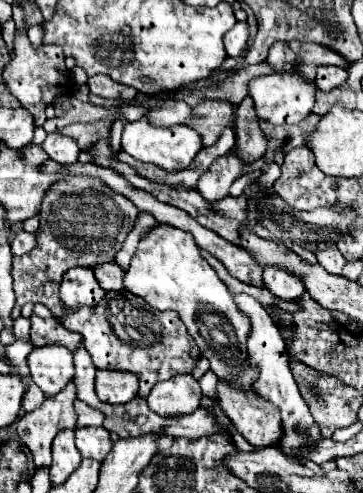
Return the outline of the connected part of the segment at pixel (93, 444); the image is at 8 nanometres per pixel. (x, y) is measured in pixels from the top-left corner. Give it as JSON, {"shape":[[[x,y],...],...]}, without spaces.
{"shape":[[[80,428],[76,430],[76,448],[84,458],[92,458],[102,462],[112,448],[110,432],[100,428]]]}

